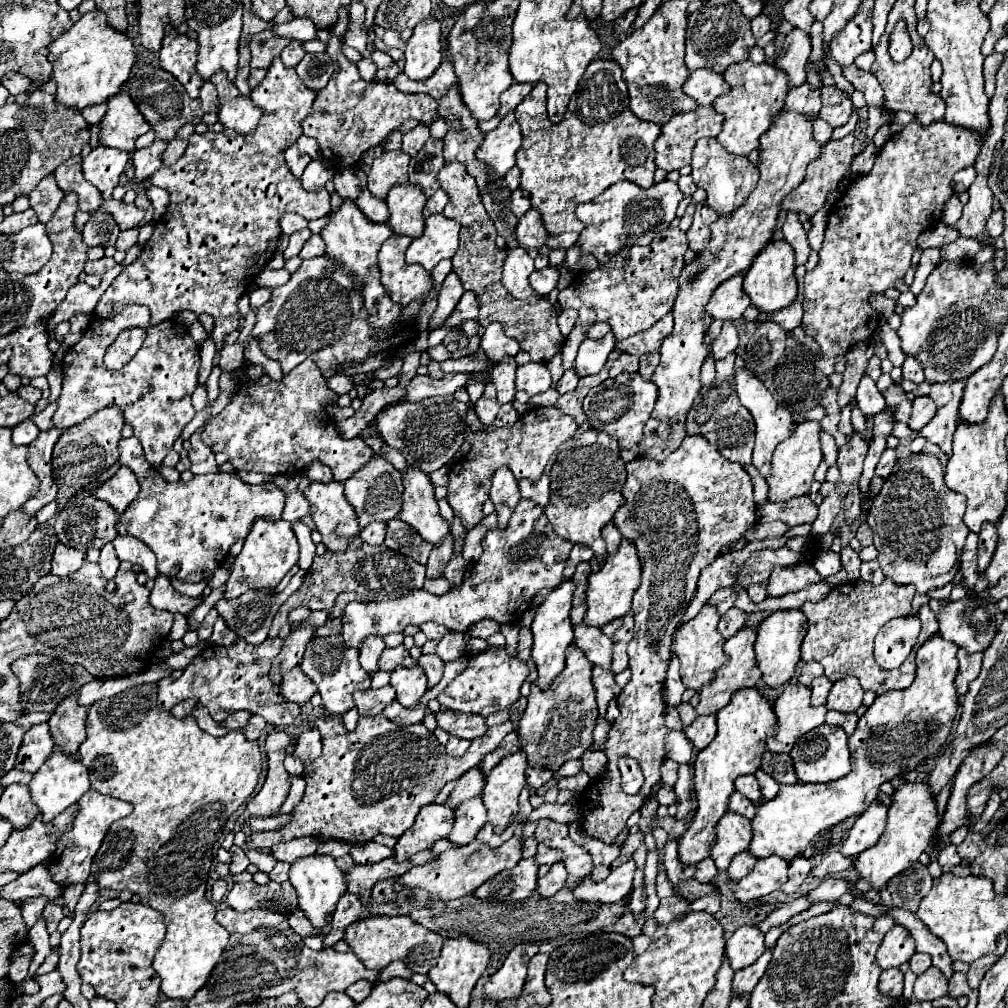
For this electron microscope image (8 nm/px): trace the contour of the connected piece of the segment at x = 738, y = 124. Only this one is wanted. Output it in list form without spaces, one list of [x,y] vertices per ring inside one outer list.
[[[752,61],[730,65],[724,71],[724,79],[730,85],[730,93],[718,97],[712,105],[718,113],[724,115],[722,131],[716,141],[720,141],[720,145],[734,155],[748,155],[752,149],[758,149],[760,135],[770,129],[772,119],[782,111],[788,83],[784,81],[784,73],[780,73],[780,69],[776,69],[774,65],[756,65]]]

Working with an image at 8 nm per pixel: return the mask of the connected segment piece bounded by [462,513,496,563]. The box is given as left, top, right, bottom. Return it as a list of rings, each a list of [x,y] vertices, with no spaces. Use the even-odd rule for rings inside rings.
[[[496,513],[484,517],[476,527],[472,527],[468,531],[466,541],[464,541],[464,551],[462,551],[462,555],[464,555],[464,559],[468,563],[474,563],[480,557],[480,553],[482,553],[482,539],[484,539],[484,535],[490,529],[496,529]]]

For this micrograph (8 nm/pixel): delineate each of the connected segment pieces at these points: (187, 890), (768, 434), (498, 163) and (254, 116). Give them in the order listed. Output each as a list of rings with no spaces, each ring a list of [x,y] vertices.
[[[146,683],[146,685],[136,685],[136,687],[130,687],[114,697],[108,697],[108,699],[100,699],[96,701],[90,711],[88,711],[88,723],[86,723],[86,741],[80,743],[80,749],[78,749],[78,755],[80,755],[80,761],[82,765],[90,771],[90,783],[92,783],[92,789],[100,791],[100,793],[106,793],[110,797],[116,797],[116,799],[124,799],[128,803],[134,805],[134,811],[124,817],[124,819],[118,819],[110,825],[96,857],[94,857],[94,863],[92,863],[92,877],[96,879],[98,887],[100,889],[114,889],[114,891],[122,891],[122,889],[130,889],[134,895],[140,897],[140,903],[160,911],[164,915],[164,923],[166,923],[166,937],[158,949],[158,957],[154,957],[154,971],[160,975],[162,979],[162,993],[170,999],[188,999],[192,997],[192,993],[196,993],[196,989],[200,989],[200,985],[204,985],[204,981],[208,981],[210,977],[210,971],[214,969],[214,965],[220,961],[220,955],[228,943],[228,931],[216,923],[214,915],[216,915],[216,909],[214,905],[206,899],[206,879],[208,879],[208,871],[210,871],[210,865],[212,865],[212,847],[214,843],[220,839],[222,835],[222,829],[228,821],[228,817],[250,797],[250,793],[254,791],[256,783],[258,783],[258,775],[260,775],[260,763],[262,763],[262,757],[260,757],[260,749],[258,749],[258,743],[256,741],[246,741],[242,731],[230,731],[226,733],[224,737],[212,737],[208,735],[206,731],[202,731],[196,723],[194,717],[184,717],[184,719],[176,719],[174,715],[170,713],[164,713],[162,709],[156,709],[156,695],[152,693],[150,689],[152,685]]]
[[[736,369],[734,381],[736,381],[736,393],[738,393],[740,403],[752,413],[754,423],[756,423],[756,445],[754,445],[752,465],[758,469],[758,473],[762,477],[768,477],[768,473],[770,473],[770,461],[772,461],[772,453],[774,453],[776,445],[780,441],[784,441],[786,437],[790,437],[790,433],[794,431],[792,413],[788,413],[786,409],[778,407],[778,403],[772,397],[772,393],[764,387],[764,383],[752,371],[748,371],[748,369]]]
[[[508,113],[500,125],[486,133],[480,149],[476,151],[476,159],[486,163],[490,169],[494,169],[500,177],[514,167],[516,163],[516,151],[522,145],[522,131],[518,121],[514,119],[514,113]]]
[[[216,73],[212,77],[212,83],[216,85],[218,99],[220,99],[220,111],[218,111],[218,121],[226,129],[234,129],[242,135],[252,133],[262,117],[260,109],[252,105],[250,97],[242,97],[236,89],[234,83],[226,81],[222,73]]]

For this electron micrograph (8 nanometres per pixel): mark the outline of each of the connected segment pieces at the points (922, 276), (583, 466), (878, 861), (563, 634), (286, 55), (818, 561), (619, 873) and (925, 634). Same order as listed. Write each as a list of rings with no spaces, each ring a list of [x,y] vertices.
[[[932,247],[932,249],[924,249],[924,251],[922,251],[922,259],[920,259],[920,263],[918,263],[914,283],[912,283],[912,287],[910,287],[910,291],[912,291],[914,295],[918,295],[918,293],[922,291],[922,287],[926,285],[928,275],[930,275],[932,269],[938,265],[938,261],[940,261],[940,249],[934,249],[934,247]]]
[[[596,429],[584,431],[580,437],[568,439],[550,471],[550,503],[544,509],[558,537],[580,543],[594,551],[594,557],[602,563],[606,559],[604,541],[600,529],[612,519],[612,515],[624,505],[622,485],[626,481],[624,461],[620,459],[618,441],[606,437]]]
[[[924,781],[906,783],[892,795],[892,805],[888,807],[888,819],[886,819],[886,831],[878,839],[876,845],[860,853],[854,861],[854,867],[860,875],[860,879],[870,881],[872,891],[882,891],[888,881],[898,875],[902,869],[906,869],[912,861],[918,861],[920,853],[930,845],[934,829],[938,825],[938,813],[936,813],[936,801],[928,793],[928,787]]]
[[[562,581],[546,599],[544,603],[536,609],[534,621],[532,621],[532,661],[536,663],[536,685],[540,689],[548,689],[548,685],[558,677],[558,673],[564,669],[564,657],[566,657],[566,647],[574,641],[574,631],[570,623],[570,605],[572,605],[572,593],[574,585],[572,581]]]
[[[290,41],[290,45],[282,49],[280,59],[282,59],[282,63],[284,63],[286,67],[296,67],[298,61],[300,61],[304,55],[306,55],[306,53],[304,53],[304,49],[302,49],[302,43],[300,43],[300,41]]]
[[[826,549],[826,551],[816,553],[814,559],[812,559],[812,565],[814,565],[814,569],[822,575],[822,579],[828,577],[828,575],[834,575],[836,571],[842,569],[842,565],[840,565],[840,555],[834,553],[832,549]]]
[[[626,861],[624,865],[616,867],[604,881],[594,883],[592,879],[584,879],[580,885],[572,889],[576,901],[602,901],[602,903],[618,903],[630,889],[634,877],[634,861]]]
[[[922,605],[922,633],[920,633],[920,639],[918,639],[916,647],[918,647],[920,643],[924,643],[928,637],[936,635],[936,633],[938,633],[938,619],[936,619],[936,615],[930,611],[928,605]]]

